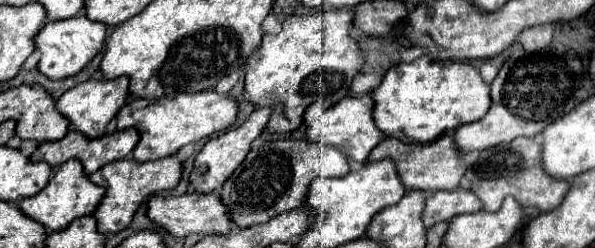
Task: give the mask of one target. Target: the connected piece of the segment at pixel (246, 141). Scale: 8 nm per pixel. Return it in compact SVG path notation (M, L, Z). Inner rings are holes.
M257 108L239 128L219 134L217 138L209 140L203 146L203 150L199 152L199 156L195 160L195 166L191 170L191 184L197 188L197 192L215 192L223 186L227 176L231 176L231 172L235 172L235 168L245 160L247 152L251 150L251 142L267 128L271 112L273 112L273 108Z

